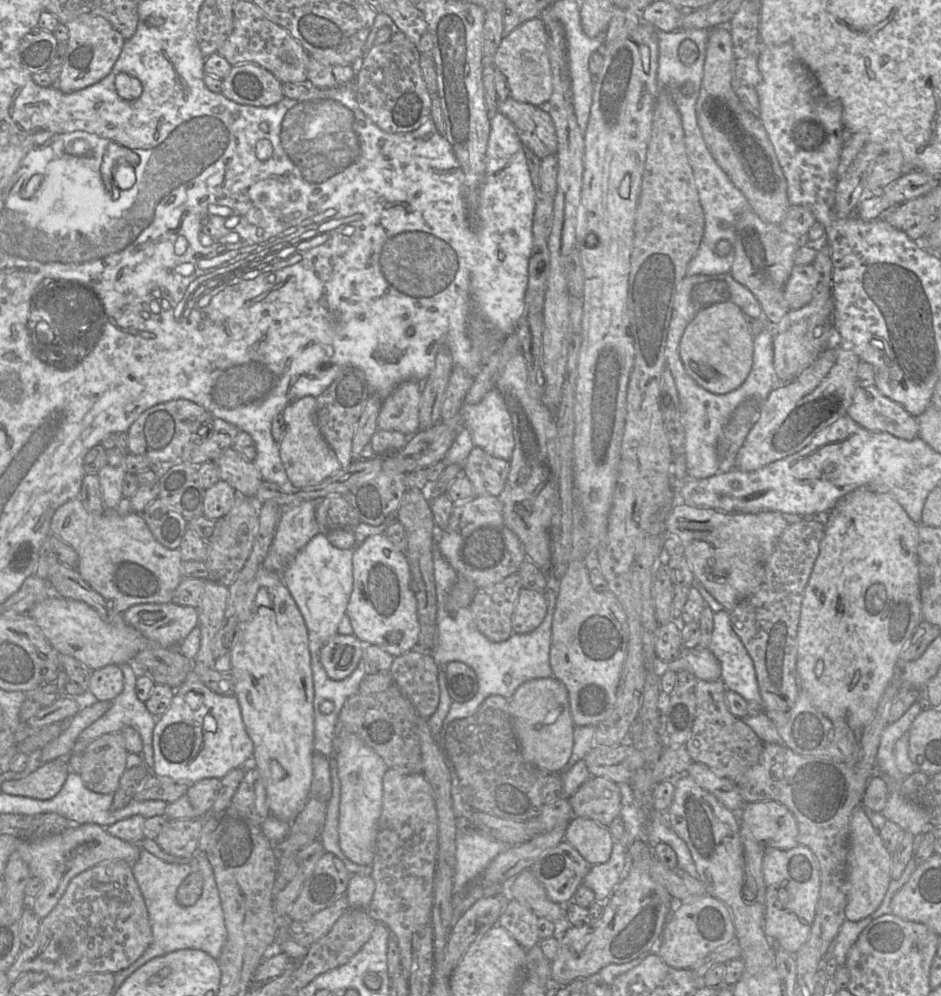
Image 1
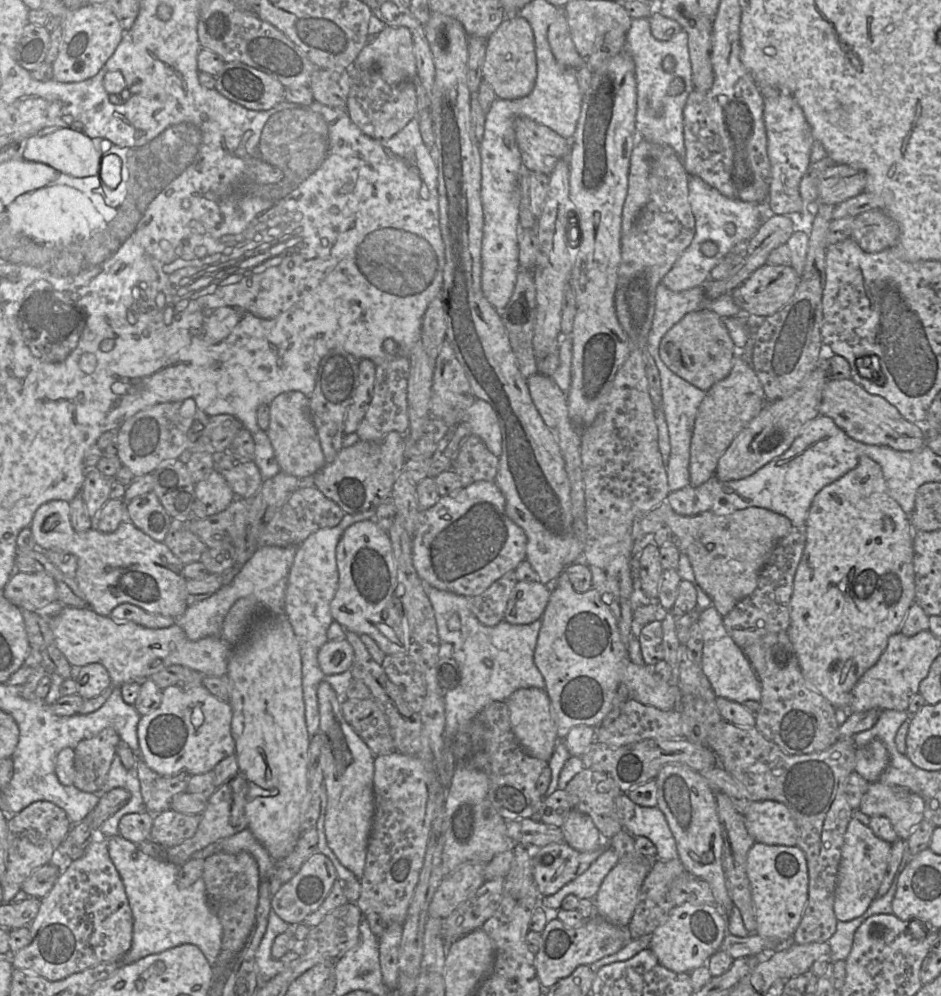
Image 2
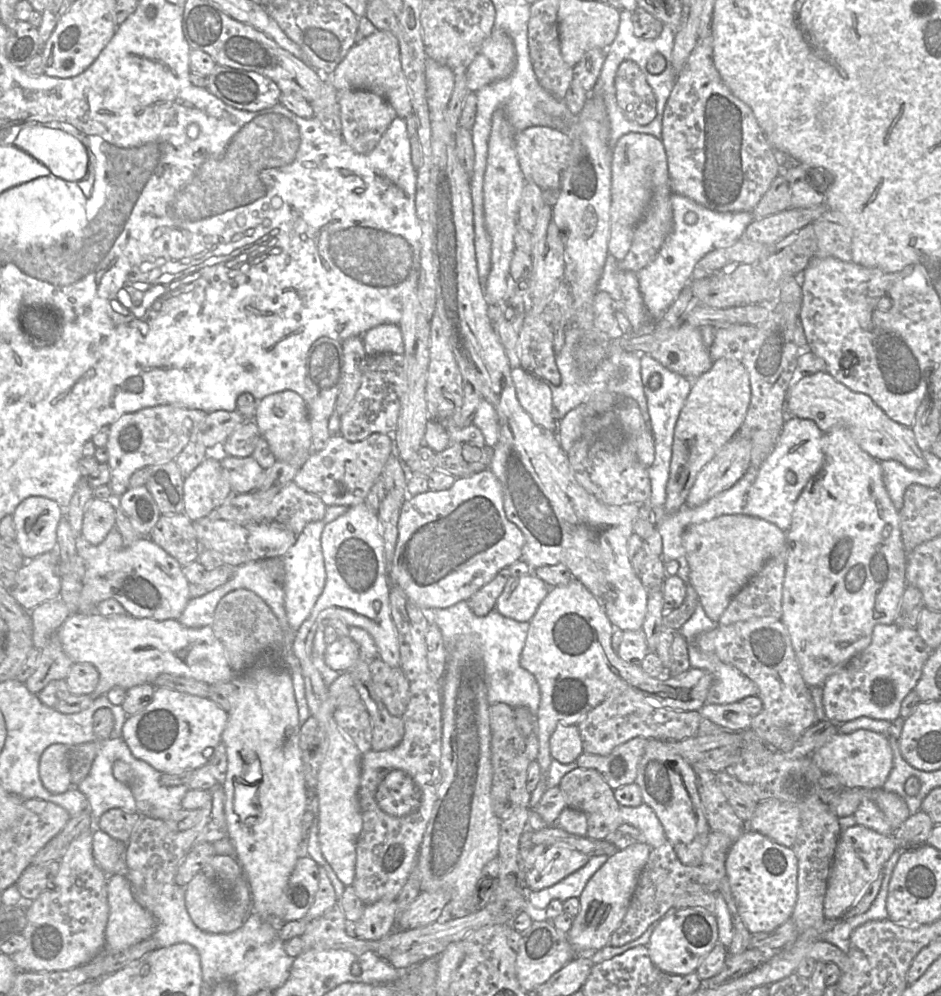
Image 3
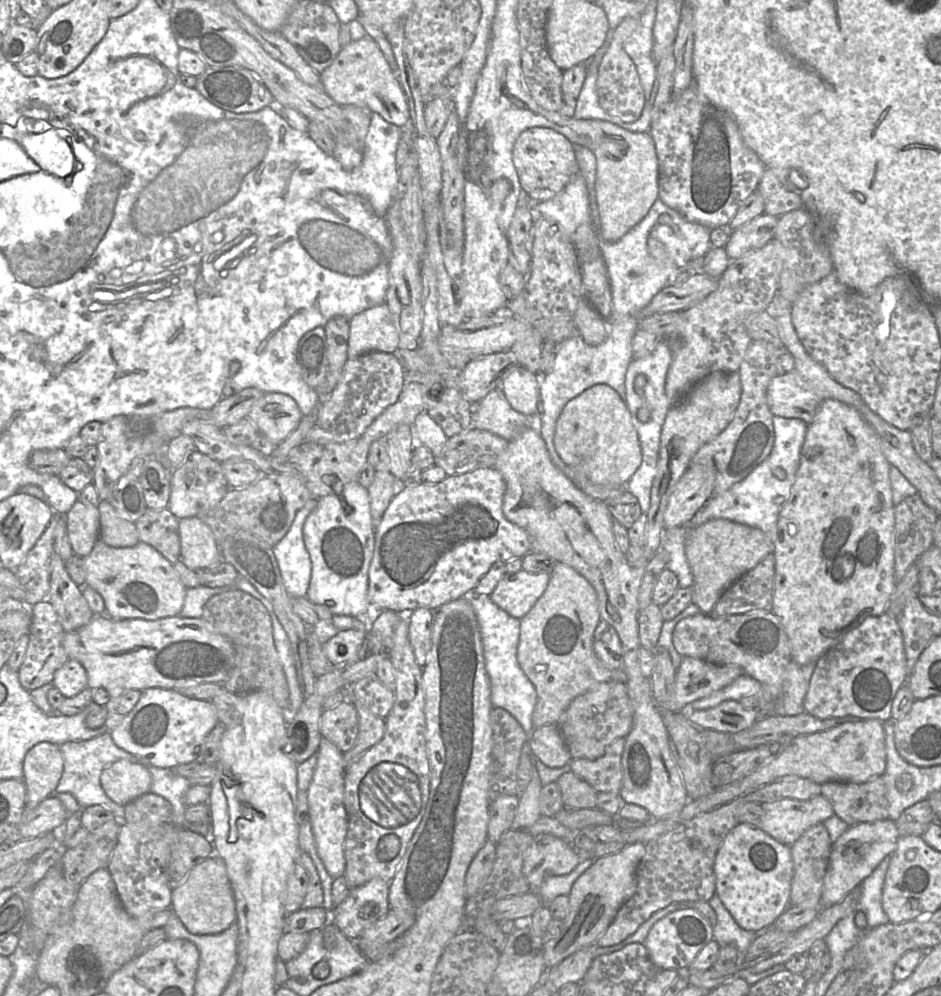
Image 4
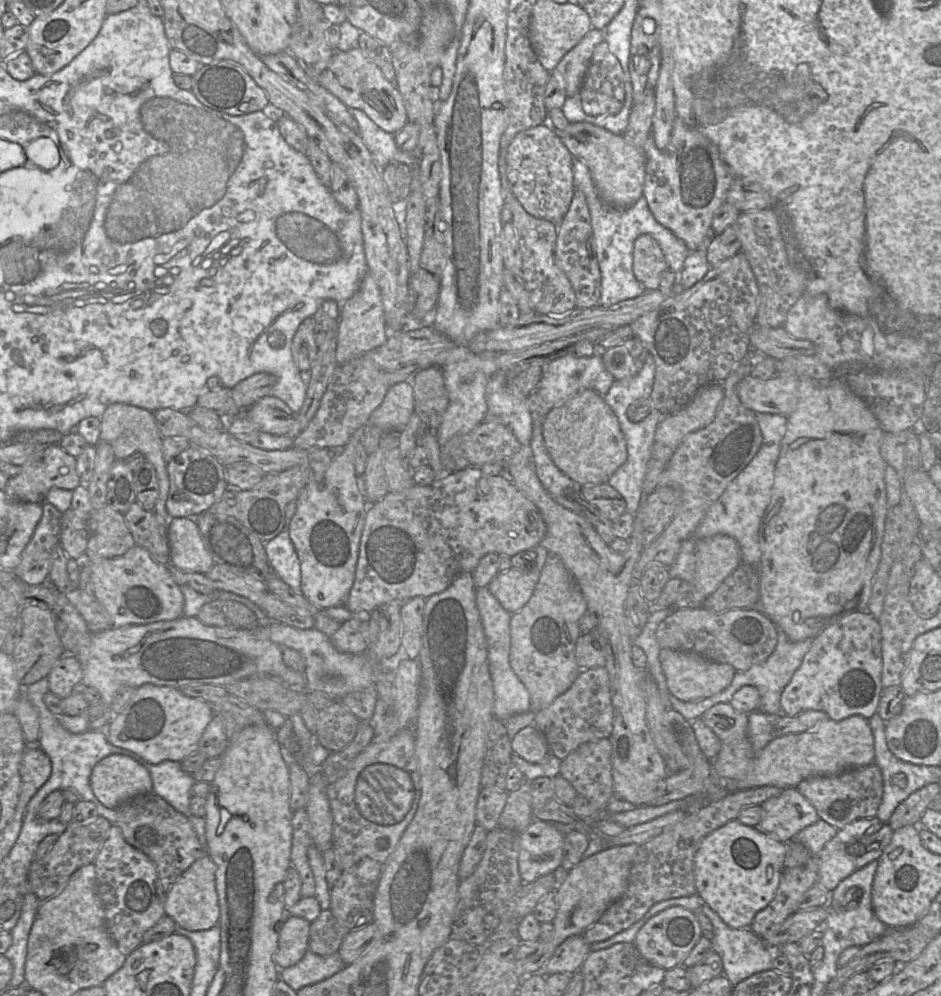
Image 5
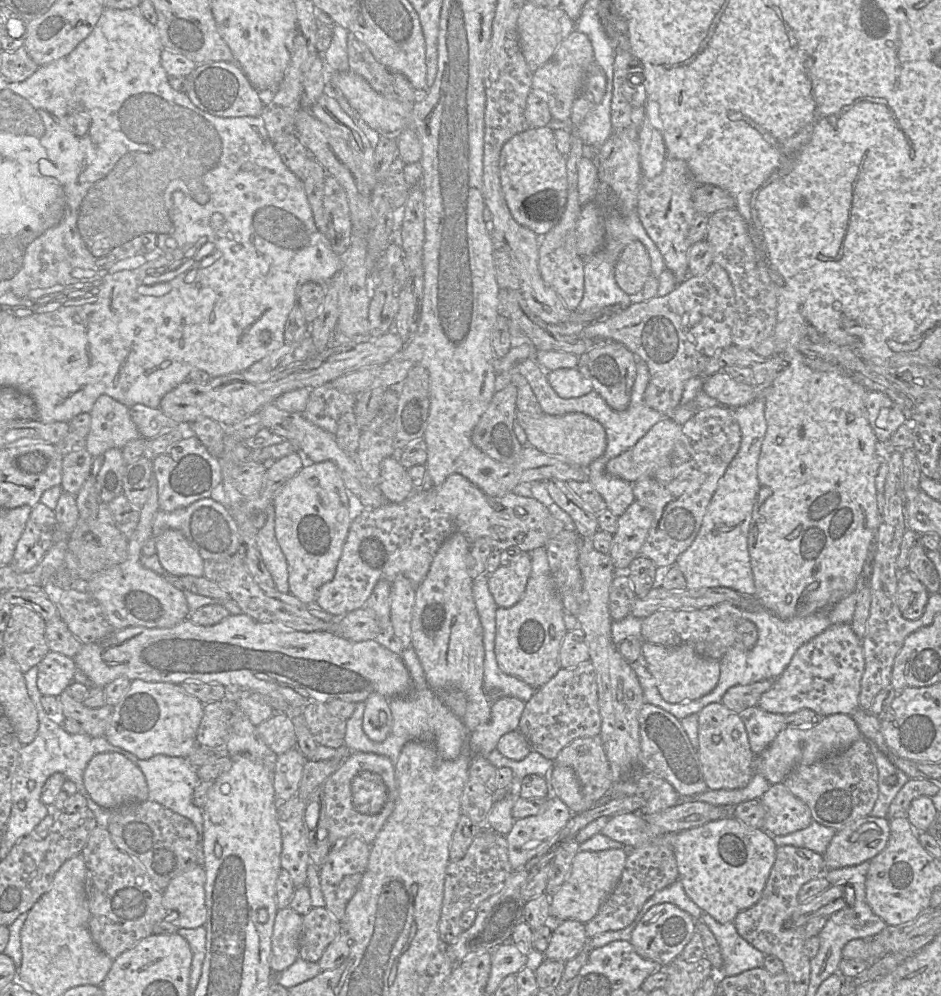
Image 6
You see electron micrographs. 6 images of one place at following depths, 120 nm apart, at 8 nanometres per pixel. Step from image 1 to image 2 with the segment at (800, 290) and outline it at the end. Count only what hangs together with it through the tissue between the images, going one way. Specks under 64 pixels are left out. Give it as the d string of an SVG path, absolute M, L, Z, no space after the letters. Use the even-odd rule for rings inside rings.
M765 264L731 291L731 295L745 315L766 318L793 297L800 277L791 266Z

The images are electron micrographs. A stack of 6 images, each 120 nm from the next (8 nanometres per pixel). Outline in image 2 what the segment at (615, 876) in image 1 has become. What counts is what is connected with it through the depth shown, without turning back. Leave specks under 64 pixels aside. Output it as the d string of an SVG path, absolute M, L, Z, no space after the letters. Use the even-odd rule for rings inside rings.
M609 846L583 874L563 886L555 894L542 897L541 905L559 910L563 899L568 895L575 895L580 900L593 900L604 878L618 862L620 862L619 855Z

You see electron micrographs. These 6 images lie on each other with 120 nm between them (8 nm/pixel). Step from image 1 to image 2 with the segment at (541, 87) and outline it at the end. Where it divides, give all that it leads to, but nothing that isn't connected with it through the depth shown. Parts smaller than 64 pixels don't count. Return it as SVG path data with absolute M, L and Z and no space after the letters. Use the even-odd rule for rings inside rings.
M506 17L487 38L482 77L500 99L519 99L532 92L537 77L537 59L533 30L526 19Z

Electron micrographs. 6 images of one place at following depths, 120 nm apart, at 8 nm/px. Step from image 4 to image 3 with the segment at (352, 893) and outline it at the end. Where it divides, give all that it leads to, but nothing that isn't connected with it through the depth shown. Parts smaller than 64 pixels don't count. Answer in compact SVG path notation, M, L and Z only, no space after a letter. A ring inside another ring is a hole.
M394 900L366 905L361 918L353 923L354 934L364 940L380 940L396 930L398 915L399 906Z

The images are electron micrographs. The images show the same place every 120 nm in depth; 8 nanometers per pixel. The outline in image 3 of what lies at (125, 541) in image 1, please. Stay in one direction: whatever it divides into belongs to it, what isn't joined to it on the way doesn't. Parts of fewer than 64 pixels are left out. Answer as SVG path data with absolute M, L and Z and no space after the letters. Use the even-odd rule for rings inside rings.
M30 496L11 516L16 532L14 541L26 560L56 550L57 527L64 516L64 510L57 502L42 496ZM114 526L98 545L88 544L82 537L77 537L77 554L85 566L80 611L93 612L100 602L114 599L123 606L126 614L136 618L178 620L191 598L189 583L179 562L149 537L142 536L125 546L120 532Z

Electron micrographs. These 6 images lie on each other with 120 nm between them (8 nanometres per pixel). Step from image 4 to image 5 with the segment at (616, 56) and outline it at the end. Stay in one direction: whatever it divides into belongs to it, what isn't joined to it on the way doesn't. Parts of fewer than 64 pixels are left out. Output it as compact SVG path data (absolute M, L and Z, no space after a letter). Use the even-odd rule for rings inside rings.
M605 41L600 43L593 53L579 94L583 110L589 116L616 114L623 107L631 107L632 109L633 100L630 73L625 73L621 63L610 52L609 46Z

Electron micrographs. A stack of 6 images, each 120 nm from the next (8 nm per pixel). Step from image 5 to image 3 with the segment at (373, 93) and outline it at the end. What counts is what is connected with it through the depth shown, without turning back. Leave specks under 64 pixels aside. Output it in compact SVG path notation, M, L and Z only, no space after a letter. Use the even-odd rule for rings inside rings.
M376 30L354 45L331 74L317 73L321 81L329 79L338 92L367 90L384 98L401 119L407 119L412 113L411 95L401 64L400 45L392 32Z

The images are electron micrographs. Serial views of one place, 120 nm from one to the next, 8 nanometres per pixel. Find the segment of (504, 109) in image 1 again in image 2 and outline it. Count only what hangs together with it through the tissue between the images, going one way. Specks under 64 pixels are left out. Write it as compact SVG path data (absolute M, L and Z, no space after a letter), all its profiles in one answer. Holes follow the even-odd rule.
M528 117L515 119L514 130L521 154L522 168L533 173L550 175L558 162L566 159L570 150L570 142L558 135L554 130Z

